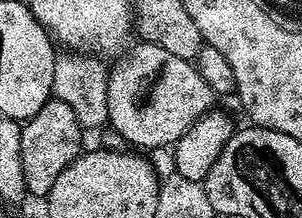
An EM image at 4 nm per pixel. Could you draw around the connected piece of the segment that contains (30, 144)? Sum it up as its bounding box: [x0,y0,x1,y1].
[20,98,83,198]

